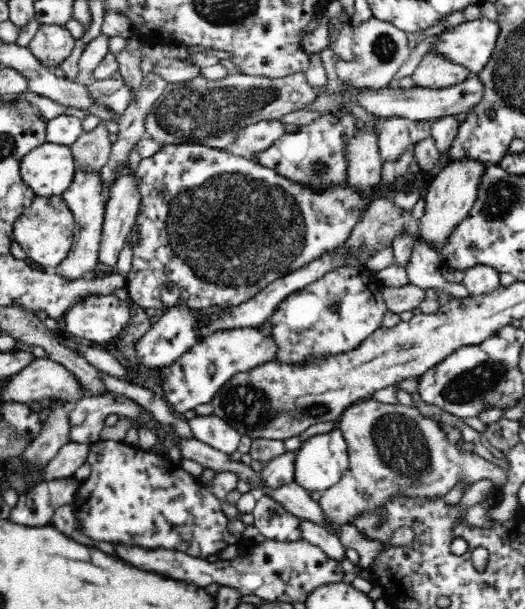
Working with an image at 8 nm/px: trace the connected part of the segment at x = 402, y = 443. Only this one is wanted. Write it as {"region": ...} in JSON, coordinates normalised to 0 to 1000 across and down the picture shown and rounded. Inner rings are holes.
{"region":[[[697,654],[684,663],[667,665],[644,688],[644,701],[663,727],[665,765],[655,782],[636,798],[611,808],[606,829],[617,841],[617,849],[627,860],[644,864],[669,860],[669,857],[693,841],[712,841],[731,834],[733,821],[756,816],[770,810],[777,816],[836,816],[865,801],[874,791],[884,793],[890,805],[903,791],[930,787],[960,787],[964,775],[949,764],[920,754],[907,744],[878,741],[884,724],[876,722],[867,731],[857,731],[846,700],[810,685],[779,665],[726,663],[714,654]]]}

